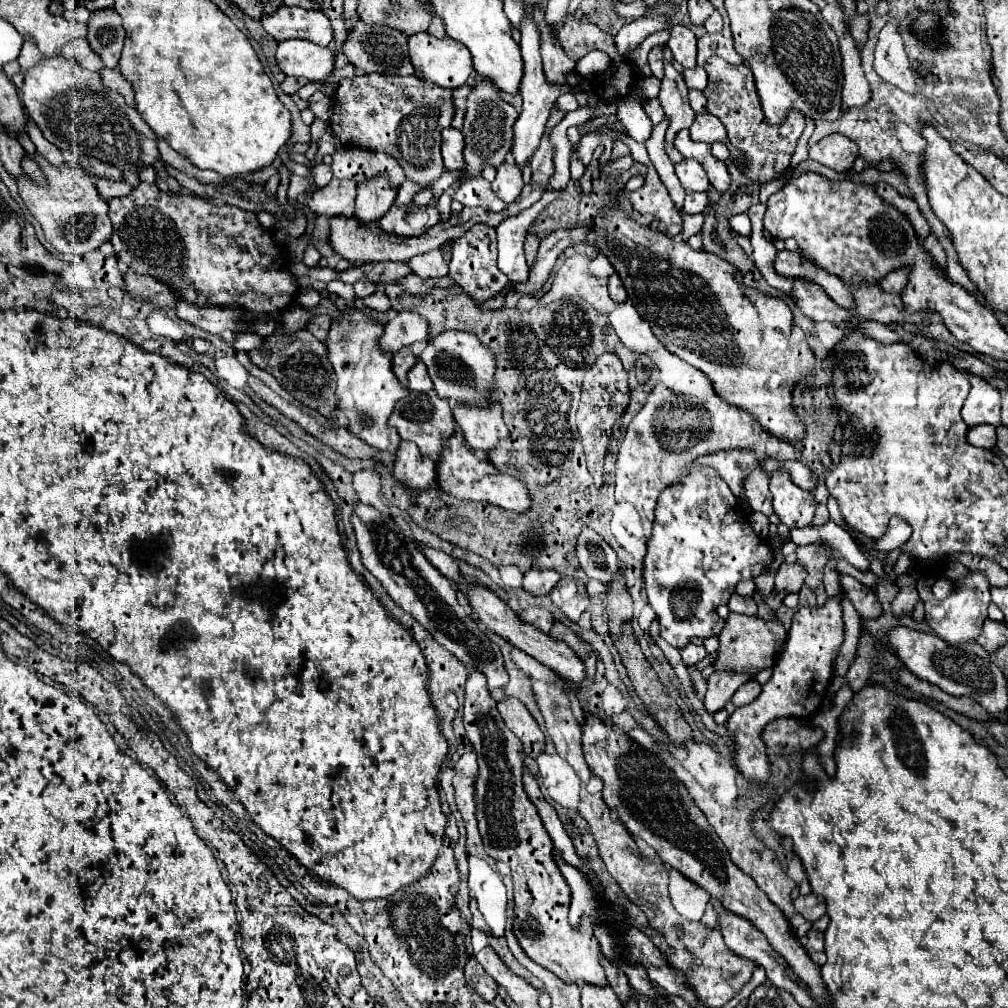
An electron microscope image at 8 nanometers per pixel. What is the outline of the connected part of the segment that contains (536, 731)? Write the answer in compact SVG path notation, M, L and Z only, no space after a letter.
M503 699L497 703L497 709L505 721L505 725L521 739L523 751L529 757L535 757L545 747L545 735L541 733L537 721L527 713L527 707L517 699Z

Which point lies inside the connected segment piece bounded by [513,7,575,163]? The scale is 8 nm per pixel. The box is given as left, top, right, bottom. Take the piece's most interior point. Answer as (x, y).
(538, 94)

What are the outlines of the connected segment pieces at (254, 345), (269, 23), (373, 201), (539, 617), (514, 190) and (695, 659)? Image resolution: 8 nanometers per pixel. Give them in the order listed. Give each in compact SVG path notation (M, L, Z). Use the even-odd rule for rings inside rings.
M239 333L233 337L233 347L237 351L245 351L245 353L251 349L259 349L261 343L263 343L261 337L255 337L253 333Z
M283 5L275 13L263 15L261 25L275 41L307 39L317 45L329 45L333 41L333 27L323 11Z
M377 175L369 181L357 185L357 199L355 199L355 217L363 223L379 221L383 213L393 205L397 197L397 189L389 183L387 175Z
M529 607L529 609L521 611L519 617L521 617L523 621L527 621L527 623L531 623L531 625L543 629L543 631L547 631L547 633L549 633L549 629L551 629L551 625L553 625L553 615L551 615L551 611L543 609L543 607Z
M503 163L497 167L497 177L491 183L493 191L499 199L505 203L513 203L523 189L523 177L521 177L521 167L519 165L509 165Z
M687 645L685 649L681 649L681 653L683 653L683 661L685 661L687 667L703 661L705 655L707 655L707 651L705 651L703 645L701 645L701 647L697 647L697 645Z

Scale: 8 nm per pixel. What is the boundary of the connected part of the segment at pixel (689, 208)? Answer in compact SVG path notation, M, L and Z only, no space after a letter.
M689 193L689 195L685 197L683 211L685 211L685 213L705 213L707 207L709 207L707 193Z

